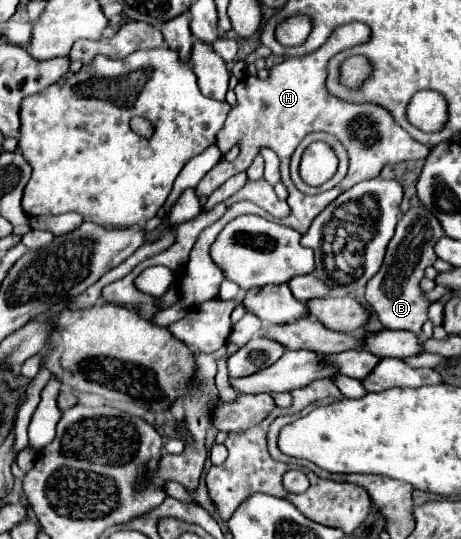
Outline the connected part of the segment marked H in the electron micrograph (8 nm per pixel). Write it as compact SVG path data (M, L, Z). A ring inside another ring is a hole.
M350 22L350 24L338 26L332 32L332 36L326 40L326 44L320 46L316 52L312 52L304 58L284 60L282 64L278 64L276 74L270 74L266 80L260 80L256 76L242 78L240 84L234 88L236 98L238 98L238 106L230 110L228 120L224 122L224 128L216 136L216 144L222 152L228 152L234 144L240 144L240 154L234 162L224 160L214 166L208 172L208 176L204 176L200 180L200 184L196 186L196 196L208 198L230 176L248 170L248 166L252 164L258 150L262 146L268 146L280 158L282 182L290 192L290 196L288 196L290 216L280 220L280 222L284 226L292 226L294 230L304 234L310 228L312 220L334 198L338 198L342 192L346 192L348 188L352 188L358 182L376 178L384 164L392 166L392 164L398 164L398 162L404 162L404 160L426 158L430 150L424 144L416 142L408 132L404 132L384 108L374 106L374 104L348 104L348 102L342 102L342 100L330 96L324 88L326 62L334 54L338 54L346 48L368 42L368 38L370 38L370 28L366 24ZM316 130L324 130L324 132L334 134L346 146L348 156L350 156L350 168L348 168L346 178L338 186L334 186L332 190L322 192L318 196L306 196L292 184L290 174L288 174L288 164L290 164L292 152L304 140L304 136L310 134L310 132L316 132Z

